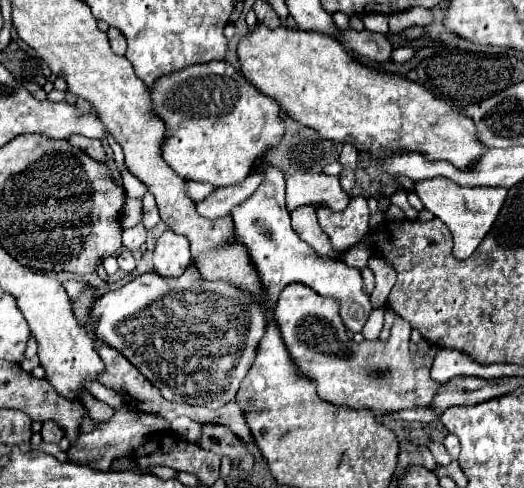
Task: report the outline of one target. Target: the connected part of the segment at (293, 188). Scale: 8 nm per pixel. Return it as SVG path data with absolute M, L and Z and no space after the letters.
M296 172L286 178L286 208L292 212L302 204L346 210L350 196L342 190L336 176L322 172Z

